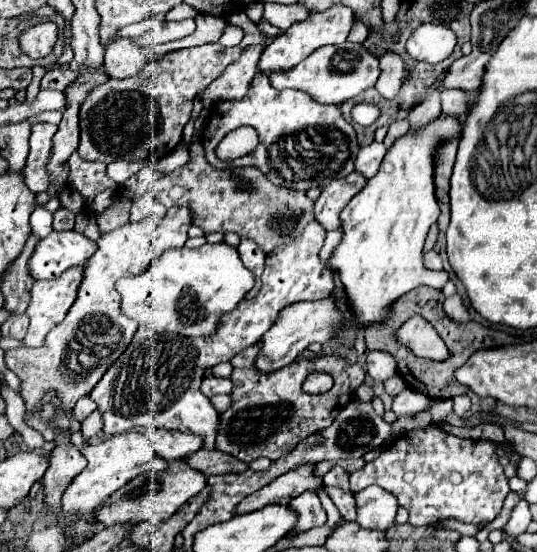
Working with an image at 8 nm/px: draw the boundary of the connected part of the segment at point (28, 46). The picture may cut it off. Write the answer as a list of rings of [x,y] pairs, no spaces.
[[[38,22],[20,34],[22,52],[30,58],[42,58],[52,52],[58,40],[58,26],[54,22]]]

